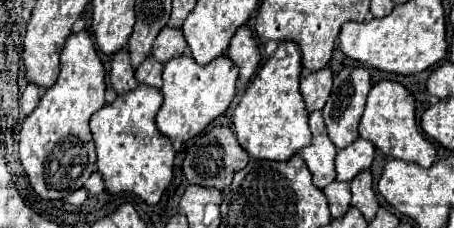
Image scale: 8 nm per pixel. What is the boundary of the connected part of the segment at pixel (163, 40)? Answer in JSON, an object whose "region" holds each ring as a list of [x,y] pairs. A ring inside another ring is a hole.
{"region":[[[164,27],[154,45],[152,45],[152,55],[160,61],[160,63],[166,63],[168,59],[176,57],[176,55],[182,55],[186,53],[186,39],[184,39],[184,33],[180,29],[174,29],[174,27]]]}

